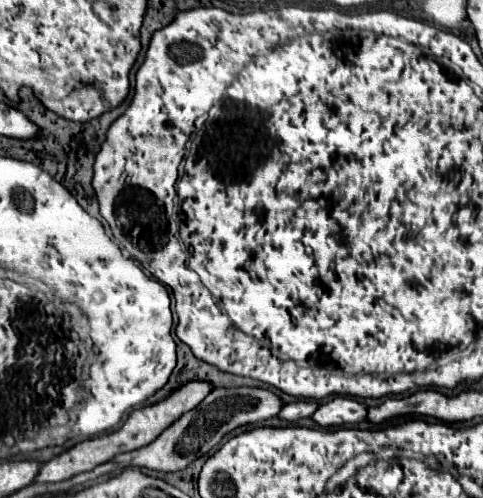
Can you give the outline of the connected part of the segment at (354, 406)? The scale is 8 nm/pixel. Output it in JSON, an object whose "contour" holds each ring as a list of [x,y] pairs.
{"contour":[[[338,396],[326,404],[320,404],[318,410],[312,414],[312,420],[322,428],[358,424],[366,420],[366,406],[358,404],[354,398]]]}

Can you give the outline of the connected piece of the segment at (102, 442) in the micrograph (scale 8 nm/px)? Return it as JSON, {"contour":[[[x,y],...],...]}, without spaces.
{"contour":[[[190,382],[190,384],[182,386],[182,388],[178,388],[176,392],[172,392],[166,400],[162,400],[158,404],[152,404],[152,406],[146,406],[146,408],[140,408],[140,410],[134,410],[118,432],[102,434],[102,436],[96,436],[96,438],[88,438],[84,442],[78,442],[70,450],[62,452],[60,456],[52,458],[50,462],[42,464],[42,468],[40,468],[38,476],[34,478],[34,482],[62,482],[62,480],[66,480],[70,476],[76,476],[78,472],[88,472],[88,470],[96,468],[98,464],[104,464],[106,460],[112,460],[116,454],[132,452],[132,450],[138,450],[138,448],[150,444],[152,440],[156,440],[166,430],[166,426],[176,422],[182,414],[186,414],[202,398],[206,398],[210,390],[212,390],[212,386],[206,384],[206,382]]]}

